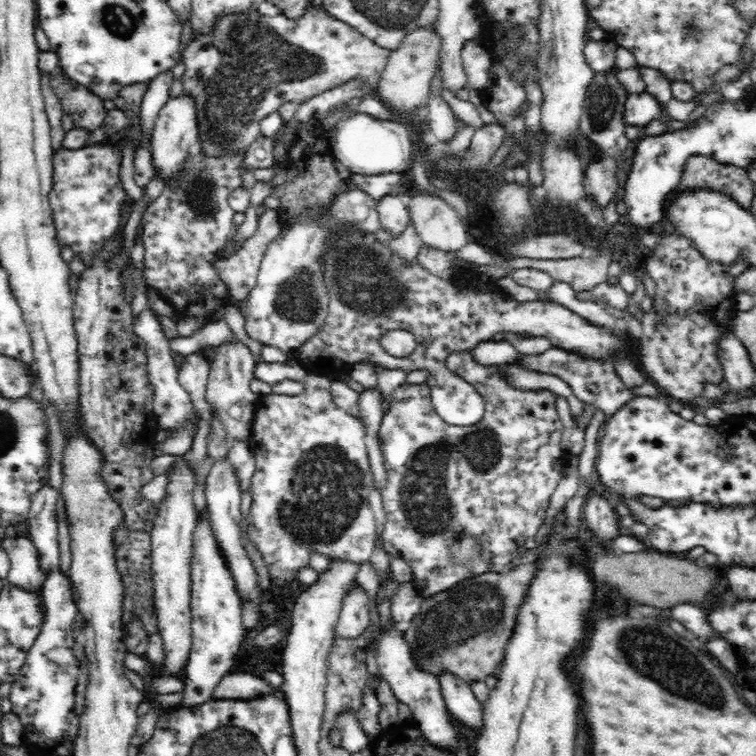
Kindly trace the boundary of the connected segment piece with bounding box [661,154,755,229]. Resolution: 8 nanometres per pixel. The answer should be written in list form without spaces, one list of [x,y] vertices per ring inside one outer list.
[[[694,154],[689,161],[685,163],[685,170],[681,175],[680,185],[674,188],[674,191],[668,192],[665,198],[662,198],[661,223],[664,229],[665,220],[663,220],[663,214],[666,213],[666,217],[668,217],[668,221],[670,221],[670,202],[673,202],[678,194],[691,193],[698,189],[717,190],[716,193],[730,194],[730,197],[734,198],[734,201],[738,202],[738,205],[742,206],[742,209],[746,210],[751,210],[753,198],[755,197],[755,188],[750,183],[750,179],[748,179],[748,173],[741,170],[740,166],[722,164],[710,156]]]

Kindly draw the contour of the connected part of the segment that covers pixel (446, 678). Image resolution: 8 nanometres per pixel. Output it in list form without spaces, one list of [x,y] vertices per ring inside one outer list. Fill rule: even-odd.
[[[443,669],[437,676],[442,699],[446,701],[446,708],[450,709],[452,716],[468,728],[480,729],[482,703],[474,695],[469,683]]]

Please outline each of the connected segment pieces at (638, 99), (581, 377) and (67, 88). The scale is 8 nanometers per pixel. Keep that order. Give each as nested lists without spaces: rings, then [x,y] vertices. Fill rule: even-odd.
[[[648,91],[630,93],[625,103],[626,124],[640,128],[656,120],[662,121],[662,125],[670,131],[684,129],[684,121],[676,122],[663,108],[664,106],[658,103],[658,99],[650,95]]]
[[[552,346],[541,354],[520,354],[518,352],[513,363],[532,372],[558,376],[558,378],[568,383],[576,398],[579,398],[583,403],[594,404],[596,408],[602,410],[610,417],[634,397],[638,397],[624,384],[612,363],[580,357],[576,353],[568,352],[558,347]]]
[[[61,67],[50,73],[49,79],[52,91],[60,100],[62,116],[70,116],[72,124],[88,134],[103,125],[108,112],[104,99],[72,81]]]

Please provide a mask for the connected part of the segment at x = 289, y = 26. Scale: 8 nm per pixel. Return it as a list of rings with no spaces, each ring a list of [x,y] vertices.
[[[310,6],[307,8],[306,14],[302,15],[302,18],[290,19],[280,14],[272,17],[260,15],[258,11],[252,11],[251,13],[238,13],[238,14],[222,14],[223,18],[219,19],[215,23],[216,30],[212,36],[196,36],[183,51],[183,59],[185,72],[181,76],[184,86],[184,93],[194,97],[197,102],[197,119],[199,126],[200,142],[202,142],[202,150],[206,152],[206,155],[210,157],[224,157],[230,153],[234,153],[234,150],[241,150],[242,153],[247,153],[248,147],[260,136],[261,133],[261,120],[273,113],[274,110],[279,110],[280,105],[285,102],[293,103],[305,103],[322,94],[322,92],[328,92],[328,90],[336,90],[352,80],[359,80],[359,82],[365,82],[369,86],[370,92],[374,90],[374,86],[380,82],[380,77],[387,59],[389,58],[389,50],[385,50],[380,46],[377,46],[375,42],[364,38],[360,32],[349,26],[348,23],[341,22],[331,18],[330,15],[326,15],[326,11],[320,6]]]

